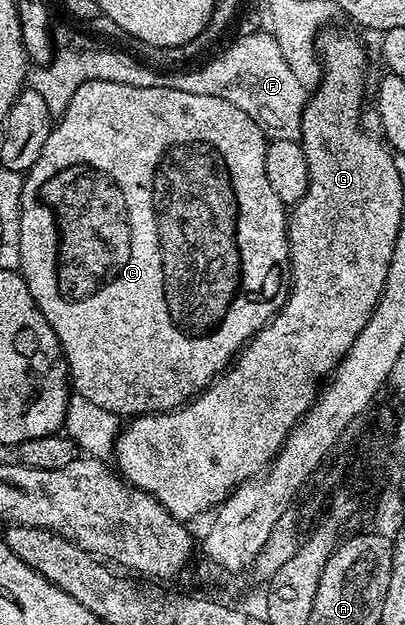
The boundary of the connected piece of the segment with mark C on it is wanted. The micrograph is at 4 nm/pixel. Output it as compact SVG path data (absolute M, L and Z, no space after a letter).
M86 82L74 90L74 98L70 98L70 106L66 106L66 114L55 121L50 138L46 138L46 146L42 146L42 154L38 162L24 176L22 186L22 218L20 219L20 245L22 246L22 262L20 275L23 276L38 310L50 322L54 334L64 351L64 361L68 363L68 375L75 395L86 398L86 402L94 402L94 406L102 406L102 410L110 410L110 414L121 418L138 416L154 416L158 412L173 412L183 408L189 400L200 395L209 384L221 375L235 361L239 351L280 311L290 291L292 275L292 259L288 253L288 218L285 204L274 194L269 180L266 178L266 150L269 139L262 134L258 122L246 114L234 102L226 102L222 98L210 98L210 94L186 94L186 90L166 90L162 86L126 86L122 82Z

